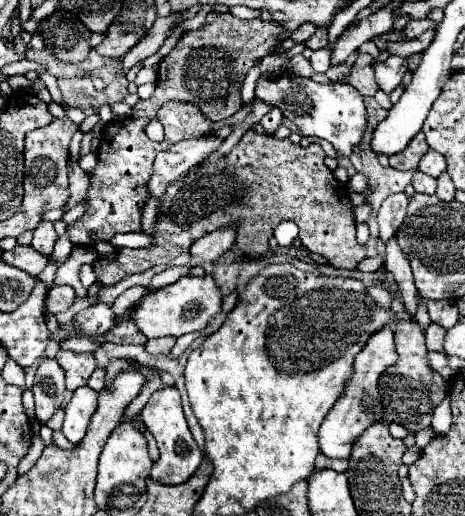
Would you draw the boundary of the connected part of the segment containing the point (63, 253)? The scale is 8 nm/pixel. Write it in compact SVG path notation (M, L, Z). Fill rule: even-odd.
M65 233L65 235L61 235L61 237L57 239L55 249L53 249L53 253L49 255L49 259L51 259L51 261L57 261L57 263L61 265L61 263L65 263L65 261L67 261L67 257L69 257L71 249L73 249L73 243L71 243L69 235Z

